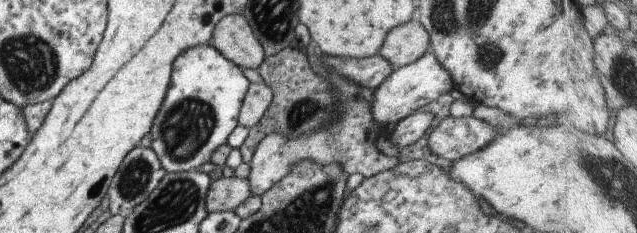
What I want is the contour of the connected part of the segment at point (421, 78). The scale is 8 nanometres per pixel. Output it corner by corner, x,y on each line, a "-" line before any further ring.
428,51
415,62
394,69
394,72
382,84
378,84
378,87
372,90
370,112
378,126
396,125
402,118
409,116
412,112
417,112
420,106
436,100
439,96
448,95
453,88
452,78
448,76
448,72

